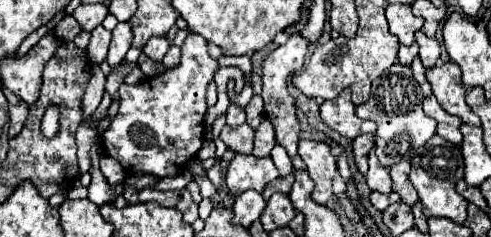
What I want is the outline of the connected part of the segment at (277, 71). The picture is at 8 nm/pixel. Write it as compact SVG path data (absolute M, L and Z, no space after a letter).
M292 34L288 38L288 42L284 46L278 46L274 52L270 52L266 56L266 60L262 62L262 98L264 98L264 112L266 118L272 122L274 130L276 130L276 144L284 146L288 156L292 158L294 170L306 170L306 164L302 162L302 158L298 156L298 140L300 140L300 124L296 118L296 106L292 96L288 94L286 88L286 80L290 74L296 74L302 64L304 64L304 56L308 52L308 40L304 40L300 34Z

